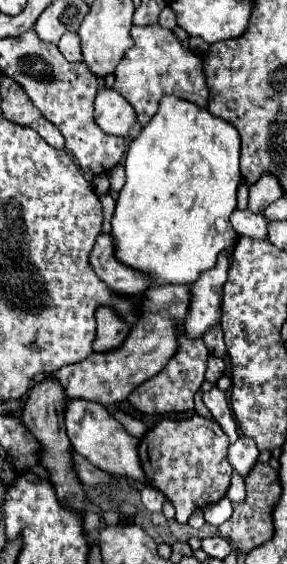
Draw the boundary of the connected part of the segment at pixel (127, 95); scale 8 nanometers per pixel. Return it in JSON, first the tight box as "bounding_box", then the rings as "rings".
{"bounding_box":[114,25,208,125],"rings":[[[148,25],[132,27],[130,35],[134,39],[134,47],[126,51],[126,57],[116,67],[114,89],[136,109],[140,125],[146,125],[148,119],[152,119],[158,109],[158,101],[164,95],[176,95],[200,107],[208,105],[208,87],[202,71],[202,61],[192,51],[184,49],[172,31],[162,29],[160,25]]]}

